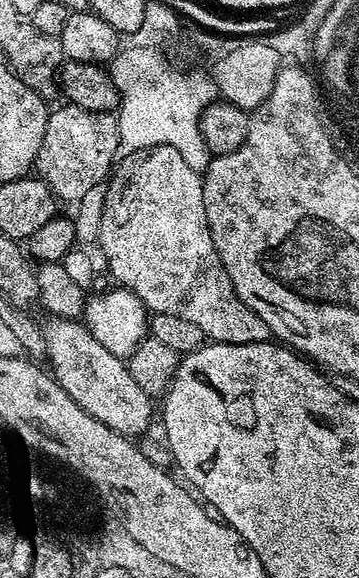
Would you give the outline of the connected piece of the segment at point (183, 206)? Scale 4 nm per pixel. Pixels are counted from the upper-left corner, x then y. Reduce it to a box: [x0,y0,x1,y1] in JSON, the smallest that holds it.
[97,146,271,344]

